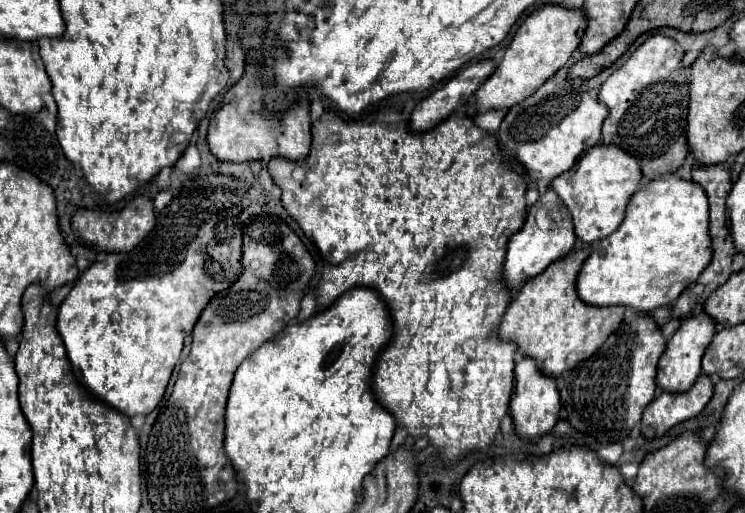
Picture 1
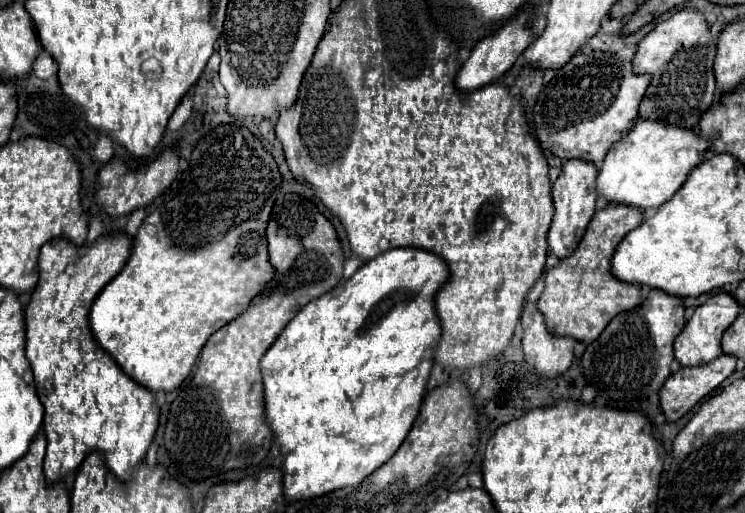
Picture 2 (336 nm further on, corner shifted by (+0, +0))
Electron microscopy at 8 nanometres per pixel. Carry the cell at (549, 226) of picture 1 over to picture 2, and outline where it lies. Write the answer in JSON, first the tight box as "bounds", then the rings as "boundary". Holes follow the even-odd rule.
{"bounds":[548,160,596,258],"boundary":[[[568,160],[562,166],[562,172],[552,186],[552,200],[554,200],[556,212],[550,224],[550,232],[548,232],[548,250],[554,256],[564,258],[576,250],[596,210],[596,166],[590,162],[582,162],[582,160]]]}

